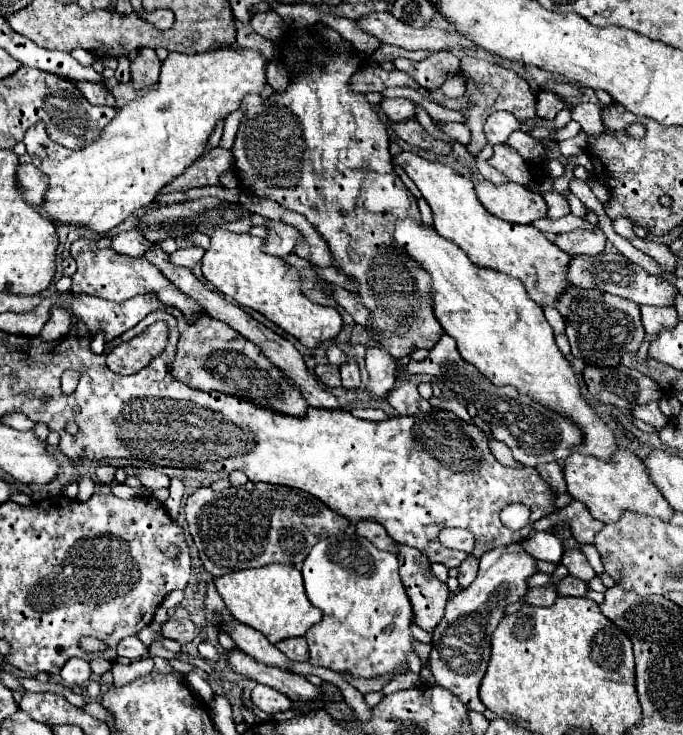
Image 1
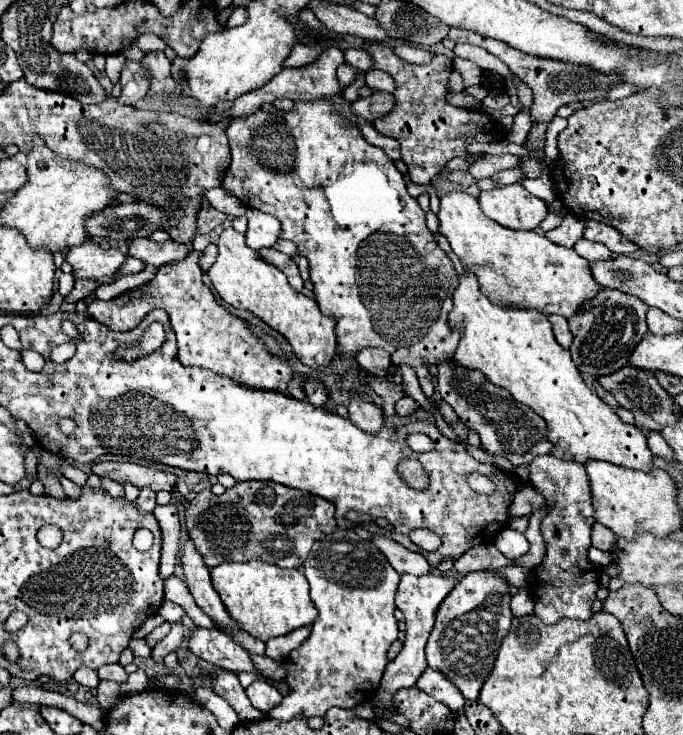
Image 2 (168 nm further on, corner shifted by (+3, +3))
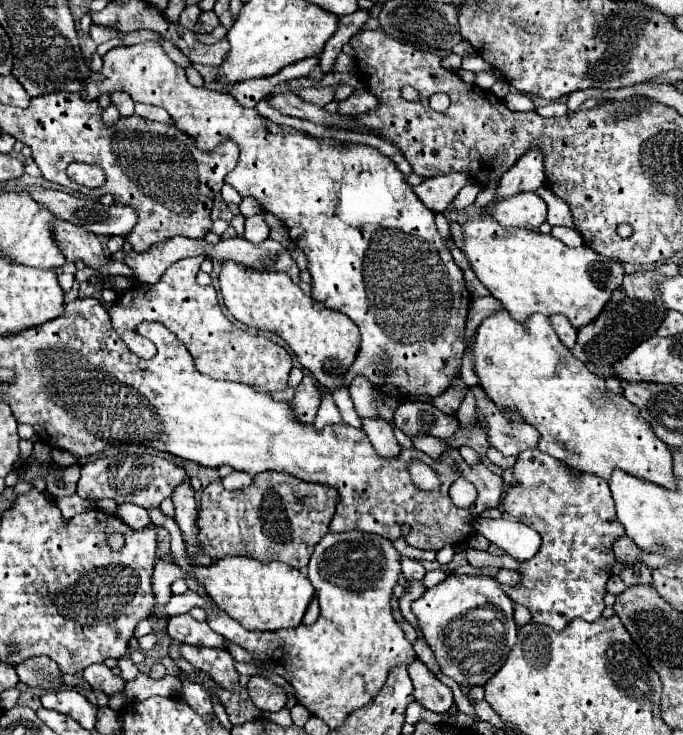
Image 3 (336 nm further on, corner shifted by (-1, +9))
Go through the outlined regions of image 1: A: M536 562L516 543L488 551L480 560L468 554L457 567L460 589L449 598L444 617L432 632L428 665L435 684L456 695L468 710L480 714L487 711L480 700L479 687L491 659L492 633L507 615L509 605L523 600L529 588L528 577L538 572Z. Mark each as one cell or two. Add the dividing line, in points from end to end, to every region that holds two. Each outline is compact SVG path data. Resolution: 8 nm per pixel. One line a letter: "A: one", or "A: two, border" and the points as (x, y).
A: two, border (479, 560), (476, 576), (468, 586), (460, 588)

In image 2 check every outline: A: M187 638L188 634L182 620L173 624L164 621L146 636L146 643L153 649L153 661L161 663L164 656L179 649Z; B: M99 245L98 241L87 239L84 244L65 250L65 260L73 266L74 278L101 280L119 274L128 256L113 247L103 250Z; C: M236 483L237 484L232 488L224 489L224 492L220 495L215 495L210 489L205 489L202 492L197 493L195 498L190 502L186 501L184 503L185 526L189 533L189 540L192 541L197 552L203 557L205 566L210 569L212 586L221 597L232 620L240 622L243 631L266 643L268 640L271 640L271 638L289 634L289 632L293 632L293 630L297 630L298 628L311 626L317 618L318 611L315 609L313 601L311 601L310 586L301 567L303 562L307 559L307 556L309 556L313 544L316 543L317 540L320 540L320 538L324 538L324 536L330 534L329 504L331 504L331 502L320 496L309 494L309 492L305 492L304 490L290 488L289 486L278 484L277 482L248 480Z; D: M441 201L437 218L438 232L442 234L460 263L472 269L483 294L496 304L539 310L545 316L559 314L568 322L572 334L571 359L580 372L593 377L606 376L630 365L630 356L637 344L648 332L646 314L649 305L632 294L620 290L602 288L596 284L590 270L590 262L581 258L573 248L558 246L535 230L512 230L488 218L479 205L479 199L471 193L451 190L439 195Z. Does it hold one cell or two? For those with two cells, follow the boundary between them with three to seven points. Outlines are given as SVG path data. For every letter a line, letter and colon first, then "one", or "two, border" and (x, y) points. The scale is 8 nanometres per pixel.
A: two, border (171, 624), (168, 631), (152, 647)
B: one
C: two, border (300, 568), (280, 567), (274, 563), (249, 560), (225, 561), (210, 569)
D: two, border (602, 289), (587, 299), (572, 315), (565, 318)

